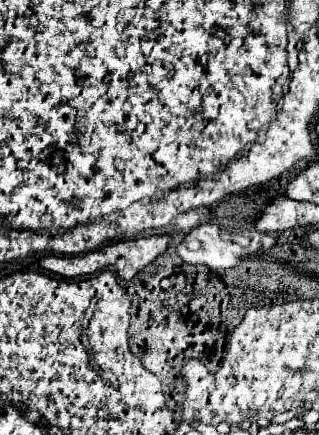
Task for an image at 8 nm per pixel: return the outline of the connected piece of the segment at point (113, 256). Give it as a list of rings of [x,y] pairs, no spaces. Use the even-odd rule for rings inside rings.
[[[171,235],[141,237],[141,239],[131,239],[131,241],[119,241],[119,243],[113,243],[105,249],[93,251],[93,253],[87,253],[87,255],[77,255],[77,257],[55,257],[55,255],[51,255],[51,257],[43,257],[39,261],[39,265],[47,271],[53,271],[53,273],[61,275],[61,277],[79,277],[79,275],[97,273],[101,269],[111,269],[121,279],[133,279],[135,273],[139,273],[143,267],[153,263],[161,253],[165,253],[169,243],[171,243]],[[129,269],[133,269],[133,271],[129,271]]]

